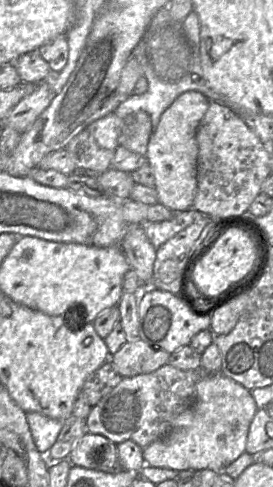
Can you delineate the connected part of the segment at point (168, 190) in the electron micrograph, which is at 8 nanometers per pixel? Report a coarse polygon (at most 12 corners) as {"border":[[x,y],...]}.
{"border":[[179,95],[147,147],[158,203],[192,208],[210,100]]}

